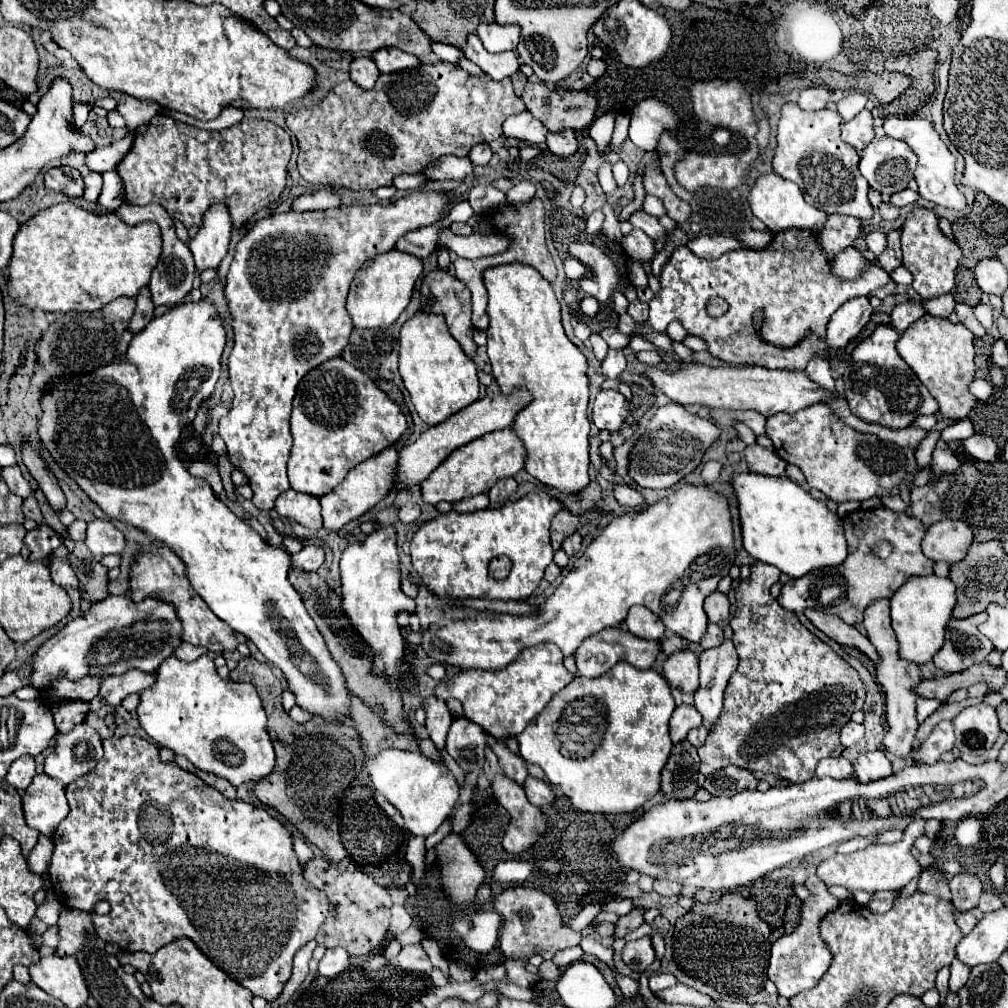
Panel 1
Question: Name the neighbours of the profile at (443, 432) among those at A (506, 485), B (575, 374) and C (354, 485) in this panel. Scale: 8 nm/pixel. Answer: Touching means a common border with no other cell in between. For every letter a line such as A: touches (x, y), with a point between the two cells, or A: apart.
A: apart
B: touches (524, 407)
C: touches (397, 469)

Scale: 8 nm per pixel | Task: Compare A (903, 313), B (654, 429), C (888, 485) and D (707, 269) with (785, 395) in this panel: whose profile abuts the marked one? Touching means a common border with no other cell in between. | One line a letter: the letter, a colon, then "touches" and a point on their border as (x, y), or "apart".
A: apart
B: touches (676, 403)
C: touches (796, 411)
D: touches (767, 367)

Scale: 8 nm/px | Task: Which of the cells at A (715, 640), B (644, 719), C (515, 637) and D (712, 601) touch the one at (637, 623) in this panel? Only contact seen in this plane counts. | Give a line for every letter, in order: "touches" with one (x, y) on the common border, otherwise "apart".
A: apart
B: apart
C: touches (647, 609)
D: apart

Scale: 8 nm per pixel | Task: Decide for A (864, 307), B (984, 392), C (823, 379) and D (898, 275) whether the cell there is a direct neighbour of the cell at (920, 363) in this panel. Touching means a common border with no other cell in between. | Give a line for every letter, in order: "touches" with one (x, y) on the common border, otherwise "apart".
A: apart
B: touches (971, 393)
C: apart
D: apart

